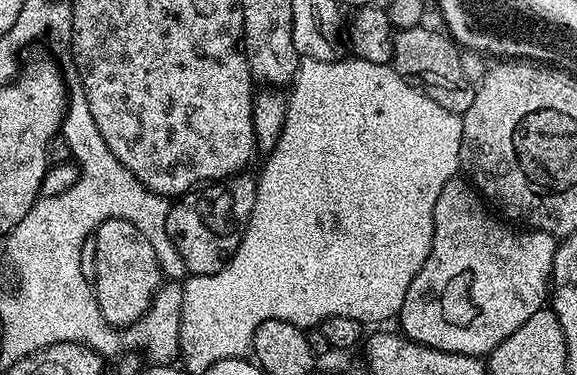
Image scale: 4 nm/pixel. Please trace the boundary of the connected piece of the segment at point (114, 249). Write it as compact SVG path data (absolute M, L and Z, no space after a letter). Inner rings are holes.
M132 229L126 231L116 231L113 233L112 239L100 239L96 243L96 279L94 275L96 299L100 302L100 308L106 321L117 329L123 329L128 324L135 323L137 319L140 319L144 312L151 307L156 292L162 286L162 274L150 242Z

